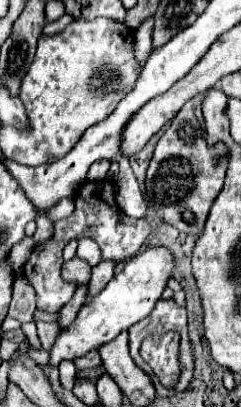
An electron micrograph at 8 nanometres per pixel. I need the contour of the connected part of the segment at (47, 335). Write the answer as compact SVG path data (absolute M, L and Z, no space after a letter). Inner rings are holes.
M34 321L36 327L38 327L38 337L40 337L40 343L42 343L42 349L50 349L50 345L54 343L54 337L58 335L58 325L56 323L46 323L46 321Z

